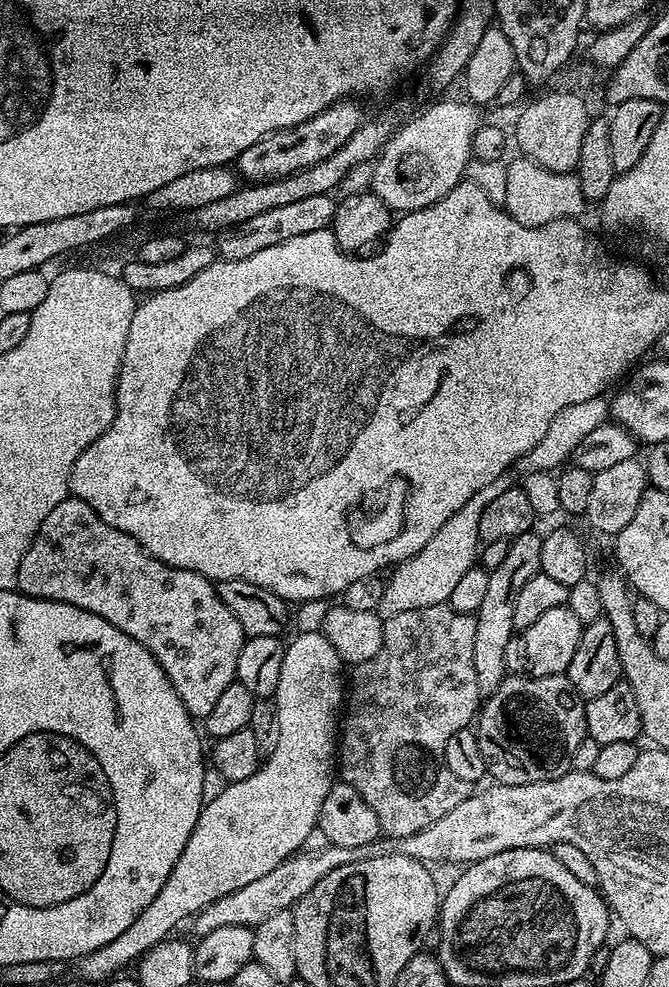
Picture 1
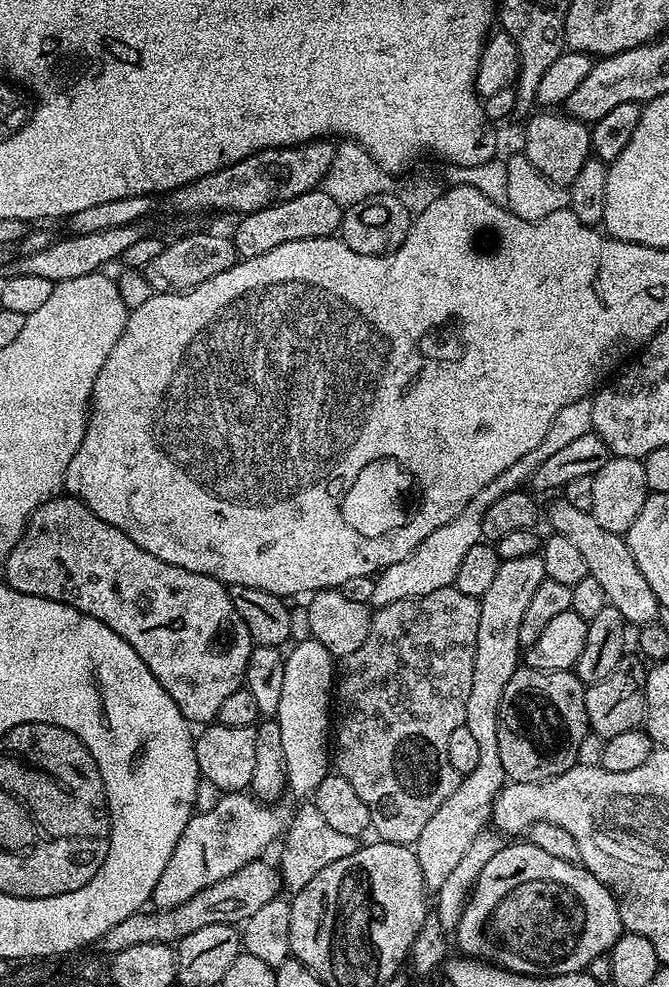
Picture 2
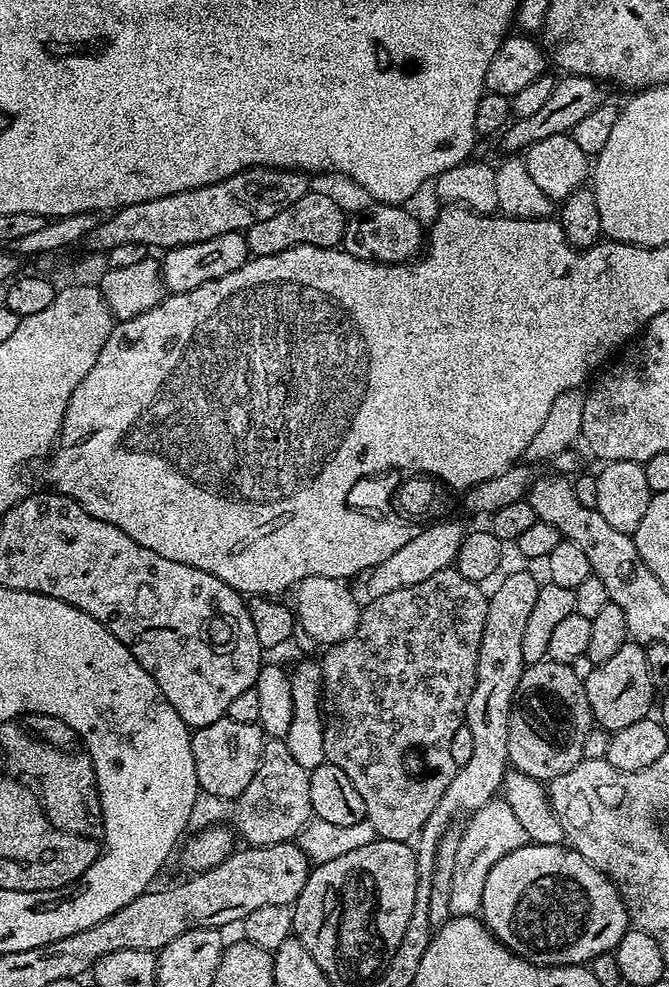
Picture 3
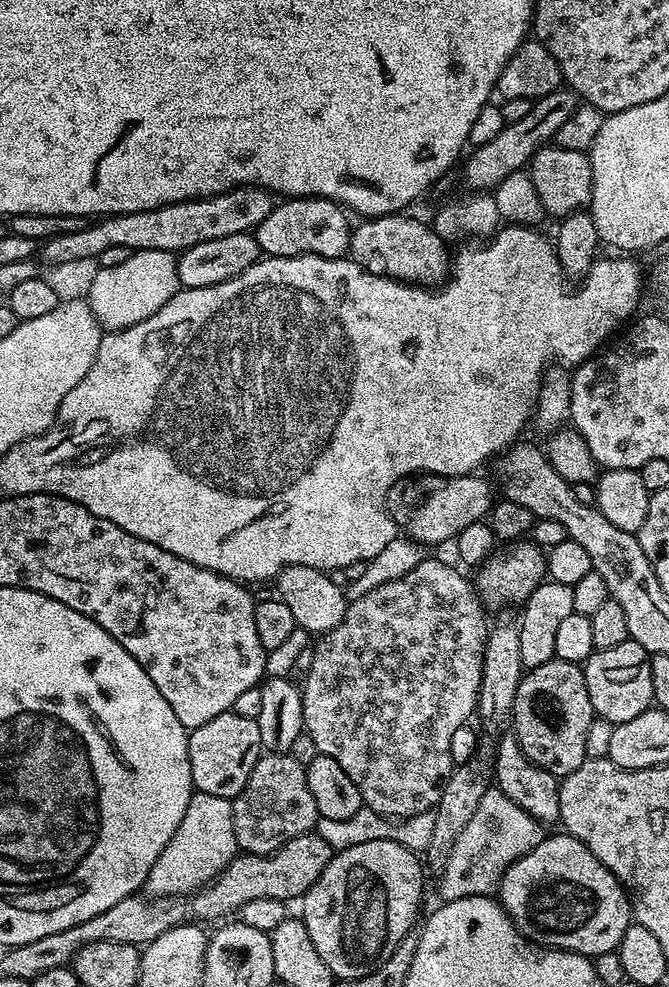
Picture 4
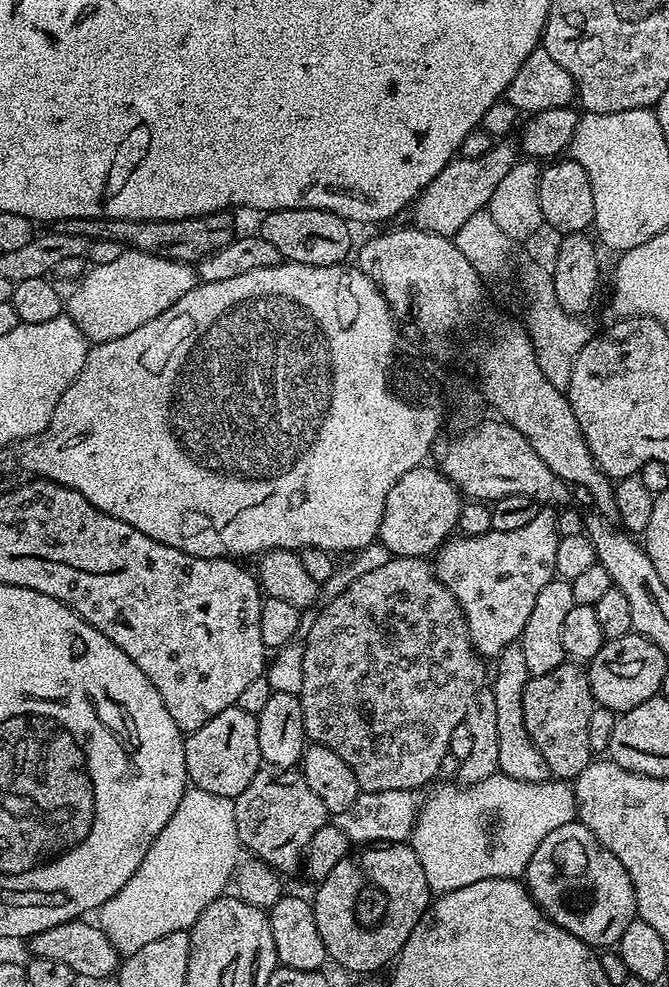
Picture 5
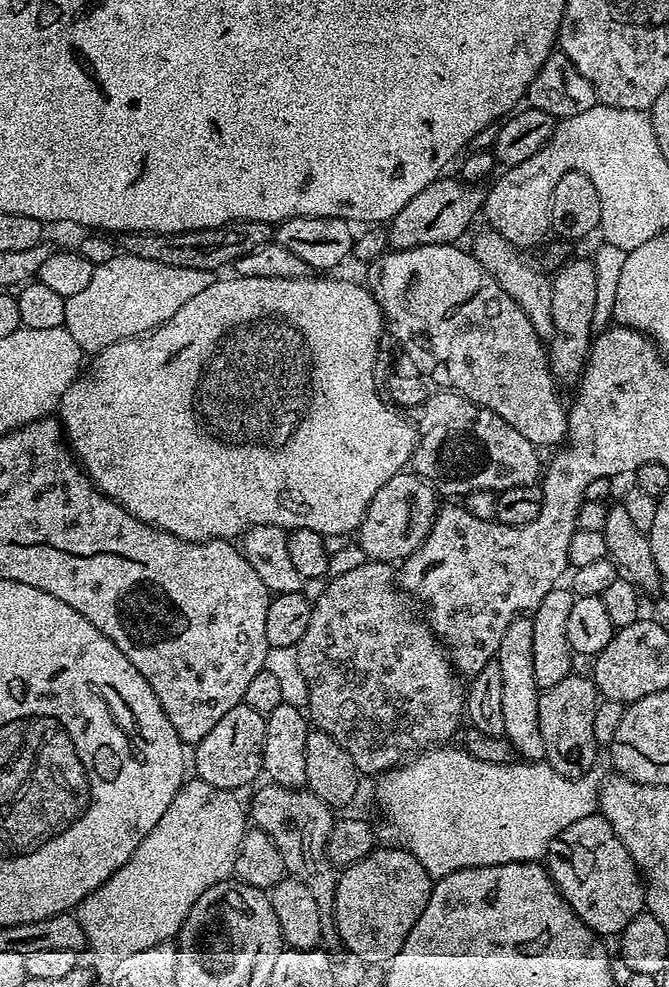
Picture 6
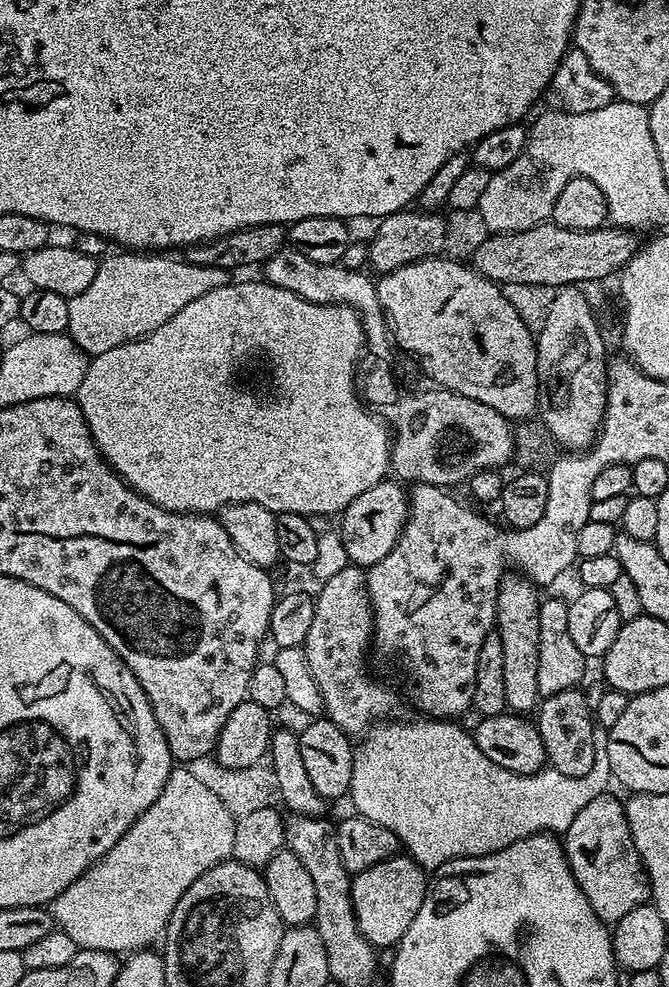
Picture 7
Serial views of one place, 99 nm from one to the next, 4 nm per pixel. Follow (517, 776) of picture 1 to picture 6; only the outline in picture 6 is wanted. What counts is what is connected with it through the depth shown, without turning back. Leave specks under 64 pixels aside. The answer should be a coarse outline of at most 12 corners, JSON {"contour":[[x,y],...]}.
{"contour":[[573,674],[543,689],[544,760],[578,778],[597,767],[596,683]]}

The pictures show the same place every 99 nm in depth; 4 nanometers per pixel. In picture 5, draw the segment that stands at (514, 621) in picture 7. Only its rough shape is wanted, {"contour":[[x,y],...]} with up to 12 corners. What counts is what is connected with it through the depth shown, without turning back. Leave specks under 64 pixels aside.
{"contour":[[519,643],[500,653],[490,687],[498,769],[522,782],[552,776],[528,736],[530,679]]}

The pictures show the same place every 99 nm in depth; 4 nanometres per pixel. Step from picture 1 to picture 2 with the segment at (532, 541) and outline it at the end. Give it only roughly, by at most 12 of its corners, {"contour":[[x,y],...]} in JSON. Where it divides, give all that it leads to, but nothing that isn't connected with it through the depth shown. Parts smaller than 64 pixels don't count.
{"contour":[[539,554],[501,560],[479,597],[464,727],[478,762],[414,851],[436,893],[485,831],[506,783],[498,706],[522,660],[518,626]]}

